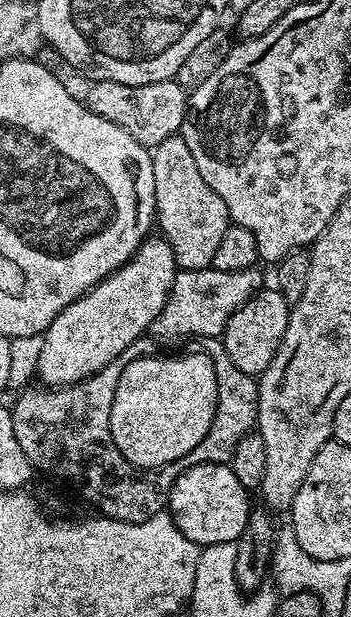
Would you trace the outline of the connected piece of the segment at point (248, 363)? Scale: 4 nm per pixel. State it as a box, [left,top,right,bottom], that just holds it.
[224,287,291,375]

